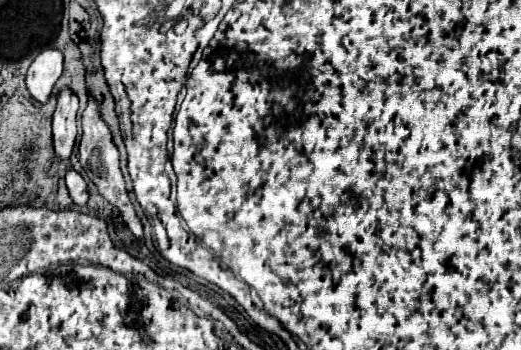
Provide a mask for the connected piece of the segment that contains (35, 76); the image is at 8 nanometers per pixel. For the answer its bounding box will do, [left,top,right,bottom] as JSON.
[26,49,62,103]

